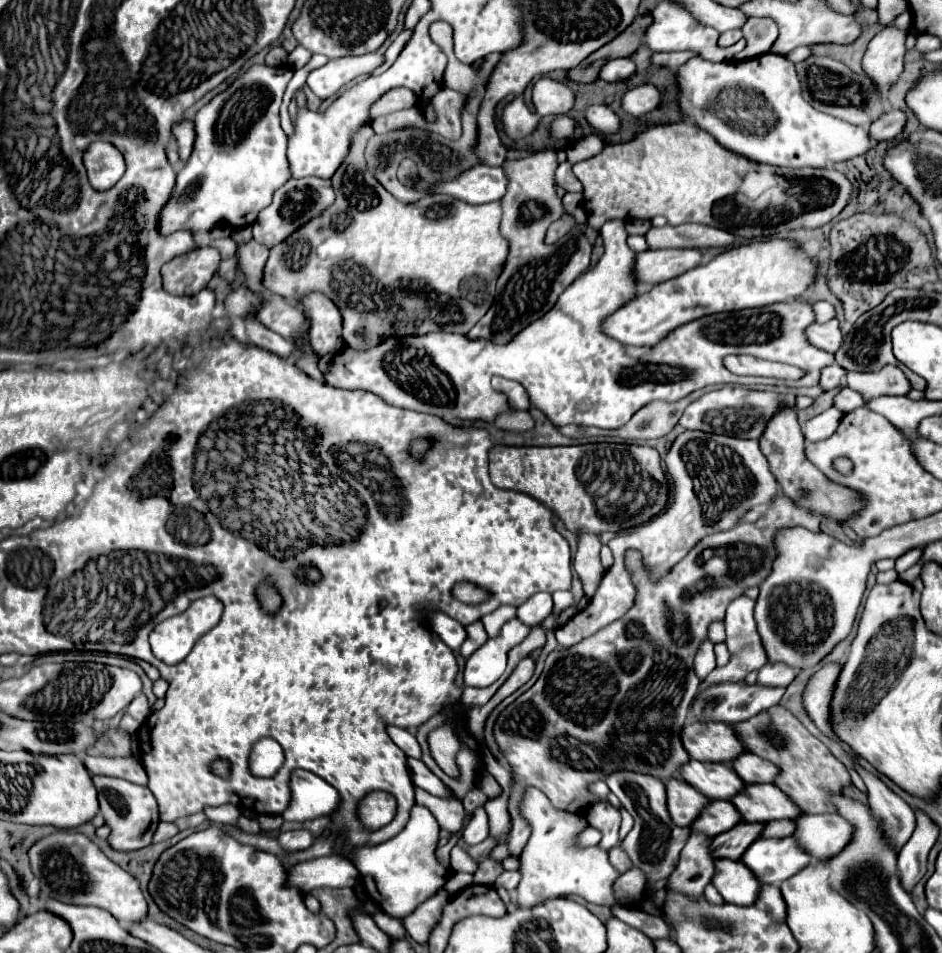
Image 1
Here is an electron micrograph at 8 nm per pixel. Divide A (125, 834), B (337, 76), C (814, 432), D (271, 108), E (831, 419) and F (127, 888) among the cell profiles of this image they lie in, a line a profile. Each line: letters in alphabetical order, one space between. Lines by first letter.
A
B
C E
D
F

